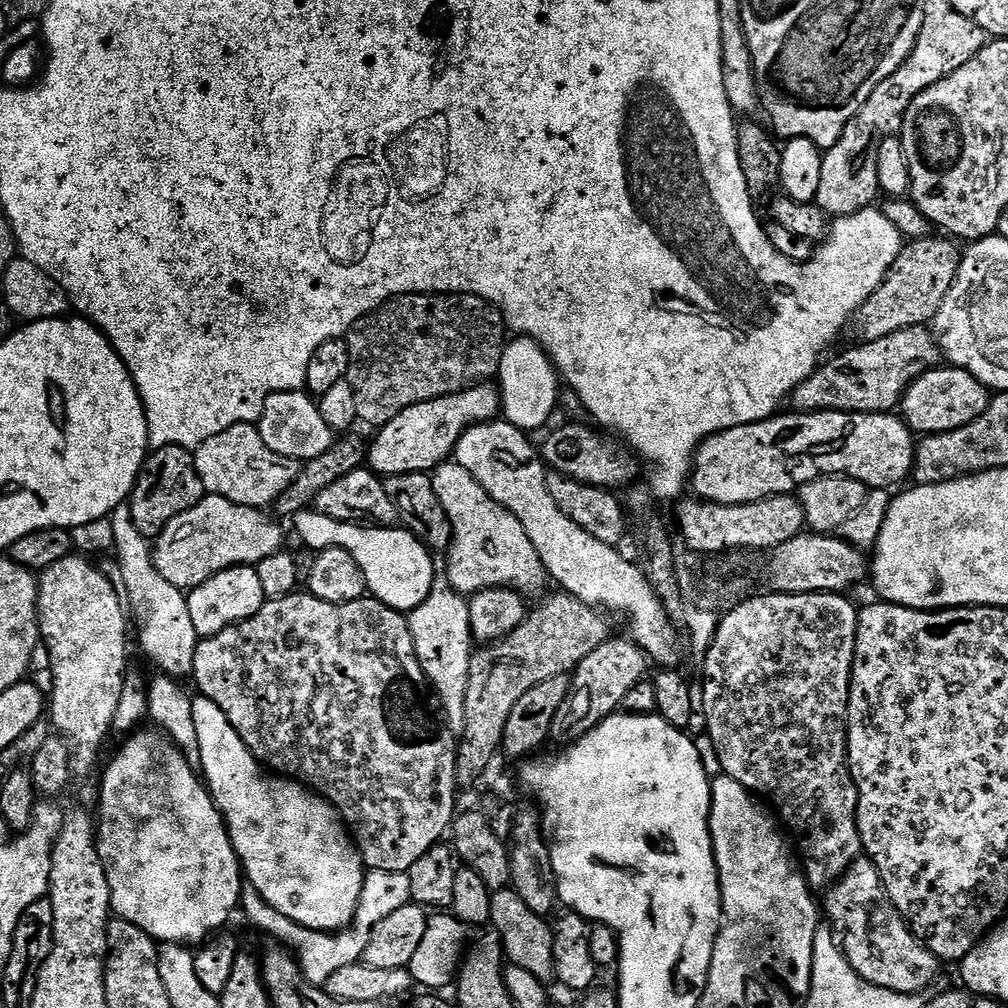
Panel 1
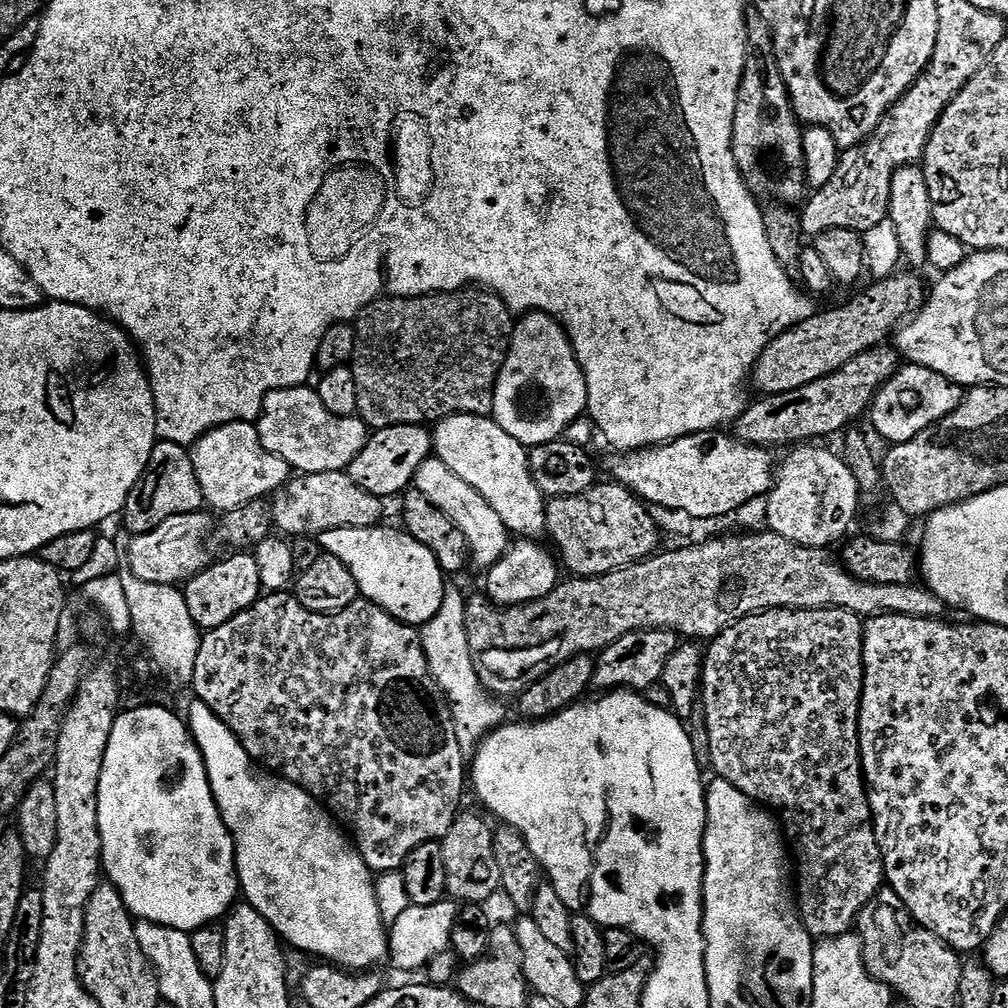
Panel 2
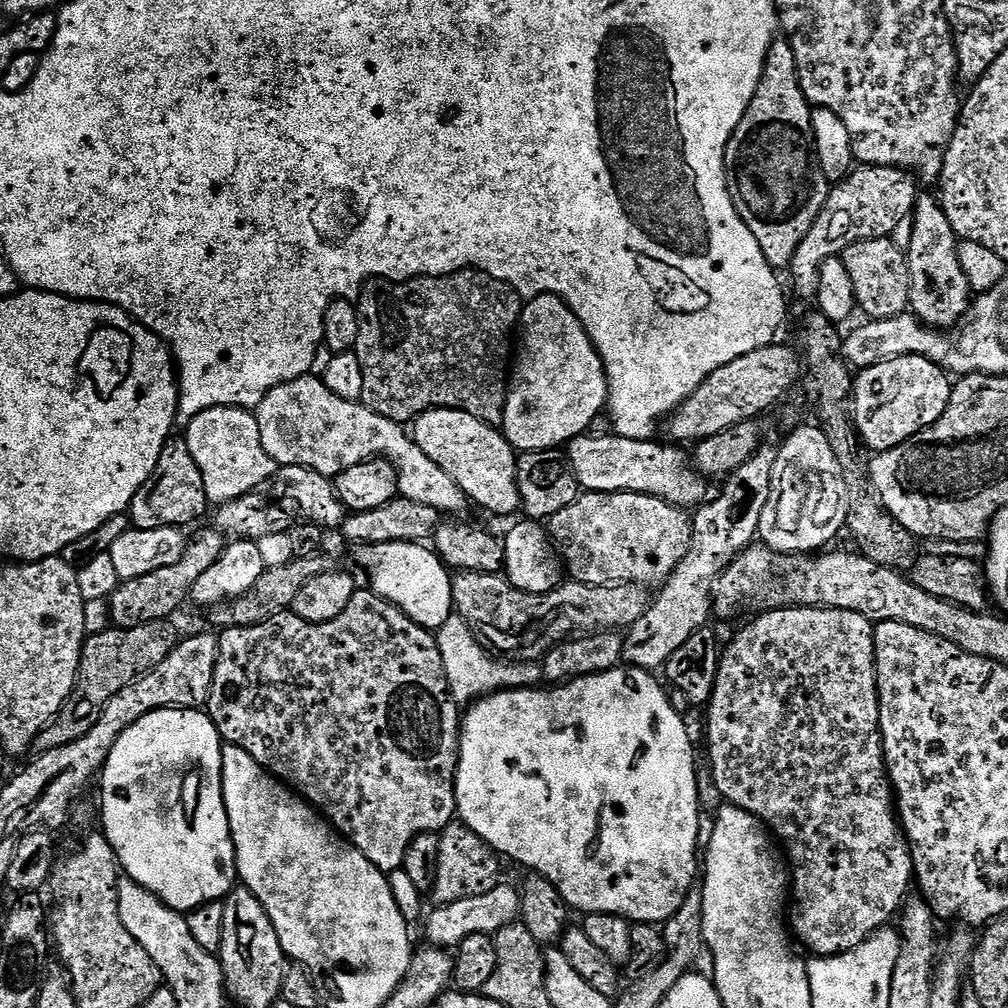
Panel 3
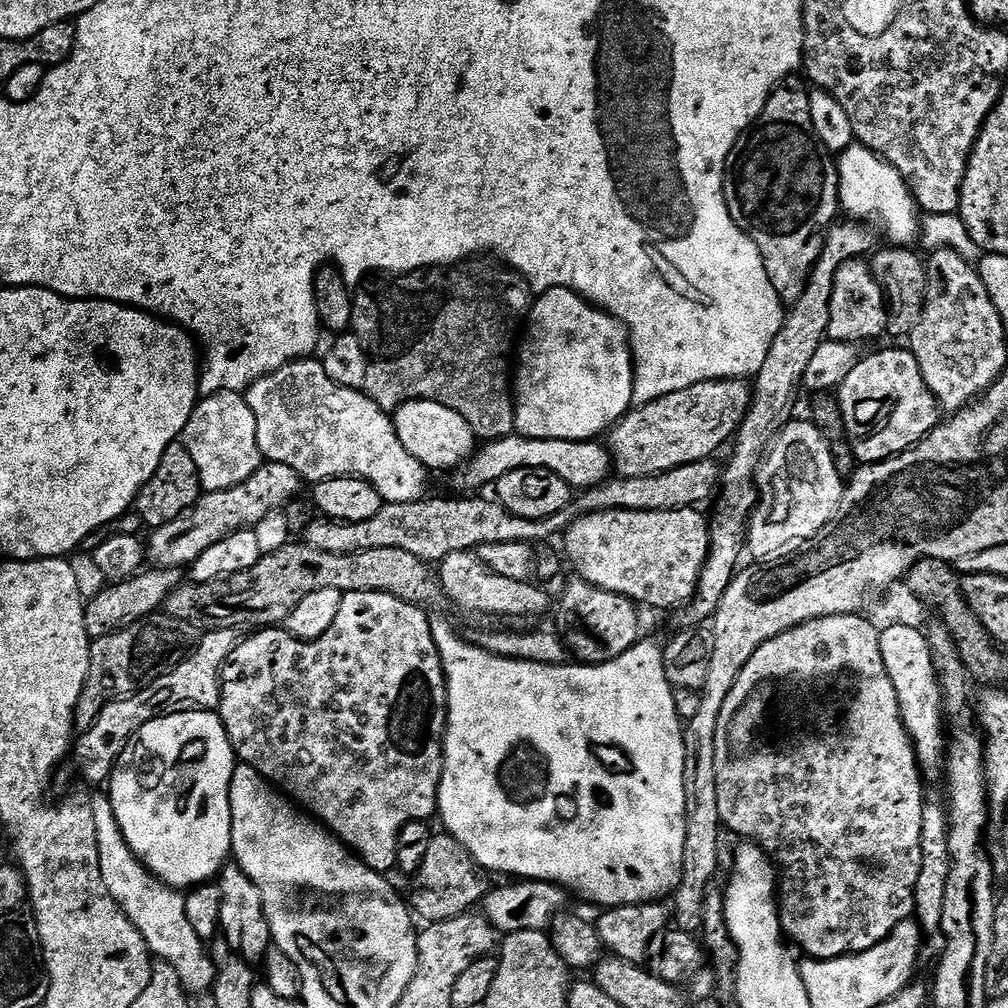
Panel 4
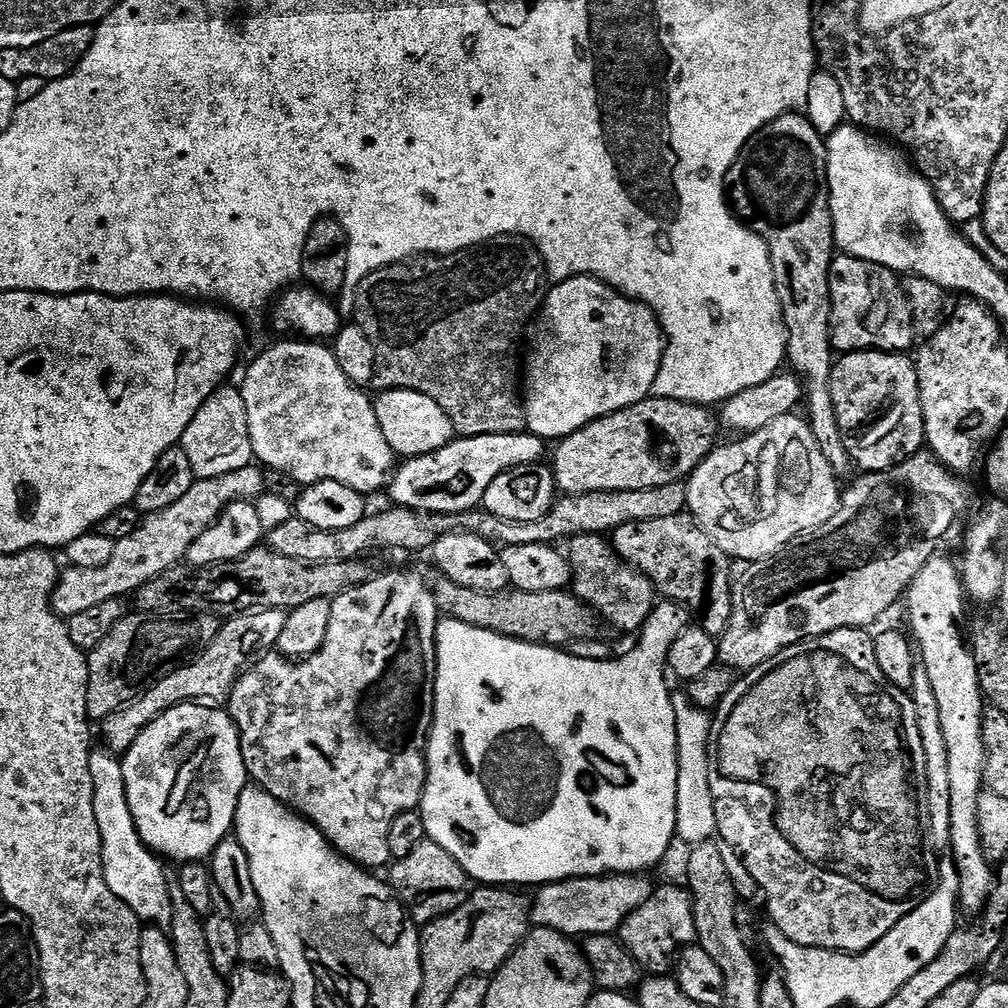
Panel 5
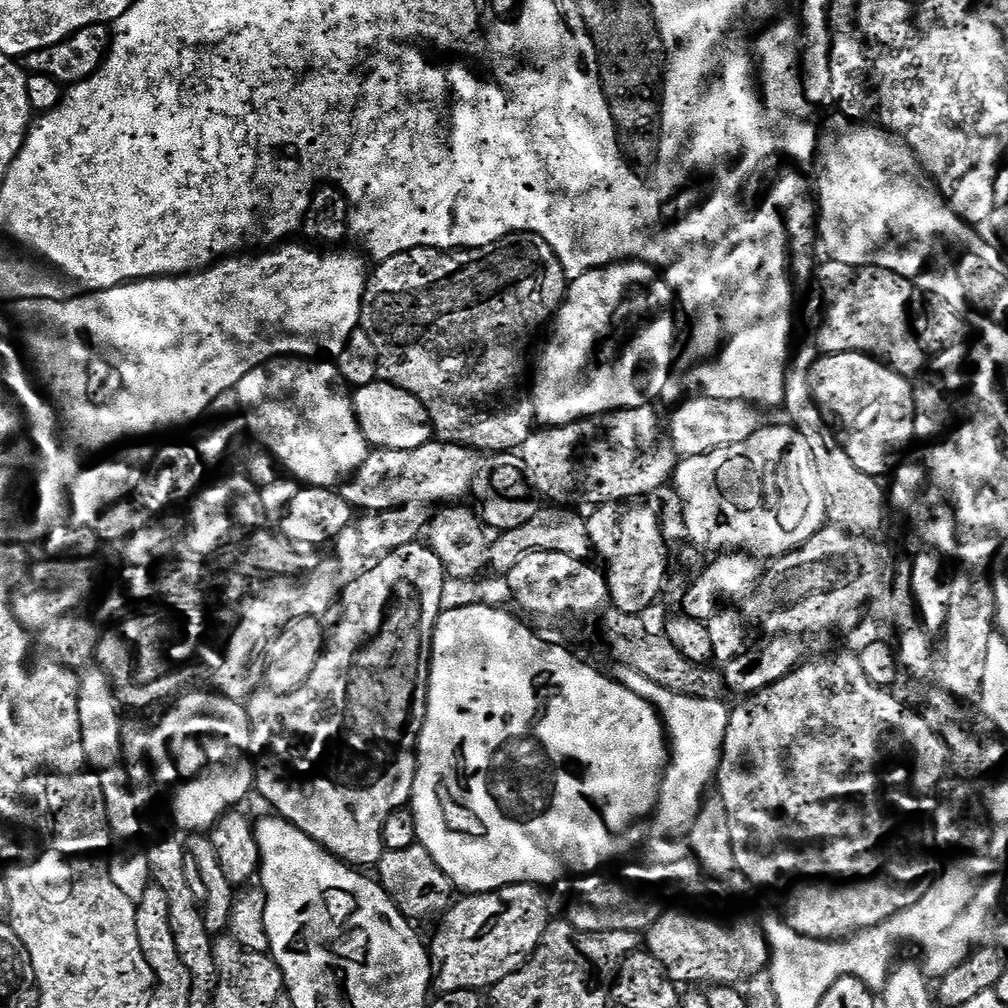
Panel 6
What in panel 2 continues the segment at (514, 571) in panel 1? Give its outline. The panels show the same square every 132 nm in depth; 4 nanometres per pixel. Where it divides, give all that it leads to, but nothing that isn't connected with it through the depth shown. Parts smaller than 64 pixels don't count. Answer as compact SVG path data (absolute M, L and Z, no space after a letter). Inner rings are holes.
M435 458L424 460L416 475L414 488L415 491L426 494L426 498L430 498L430 502L434 502L434 506L438 506L442 514L452 519L453 526L462 534L466 534L473 565L477 564L481 570L487 570L493 568L504 557L504 553L510 547L508 527L504 525L502 518L498 518L497 512L489 506L486 498L482 498L482 494L478 494L474 486L462 482L462 478L458 478L458 474L454 474L454 470L446 466L446 462Z

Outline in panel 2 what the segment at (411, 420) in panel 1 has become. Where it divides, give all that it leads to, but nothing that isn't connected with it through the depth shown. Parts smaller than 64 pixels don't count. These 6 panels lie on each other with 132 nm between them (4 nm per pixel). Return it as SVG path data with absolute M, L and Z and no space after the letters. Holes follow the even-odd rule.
M399 424L389 428L377 428L369 435L358 458L346 469L348 476L370 494L381 498L399 497L409 491L424 460L434 452L434 436L423 424Z

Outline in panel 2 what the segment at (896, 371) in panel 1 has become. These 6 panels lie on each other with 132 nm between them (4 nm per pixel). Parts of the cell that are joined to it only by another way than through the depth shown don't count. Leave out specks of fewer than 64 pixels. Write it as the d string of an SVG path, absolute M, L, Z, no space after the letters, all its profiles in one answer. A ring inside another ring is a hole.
M877 346L866 350L834 370L834 374L810 382L810 386L798 386L798 390L786 390L786 394L761 395L756 398L760 400L753 399L748 409L734 421L734 435L741 444L775 450L816 442L819 436L832 436L835 432L843 433L851 420L871 409L878 390L901 364L895 347Z

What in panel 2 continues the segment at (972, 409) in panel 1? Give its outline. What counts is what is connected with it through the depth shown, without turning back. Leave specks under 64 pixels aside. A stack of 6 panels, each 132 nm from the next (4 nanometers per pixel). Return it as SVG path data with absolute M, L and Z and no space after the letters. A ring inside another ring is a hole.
M905 363L878 390L870 409L872 428L889 445L910 442L922 430L934 428L964 400L965 389L926 366Z

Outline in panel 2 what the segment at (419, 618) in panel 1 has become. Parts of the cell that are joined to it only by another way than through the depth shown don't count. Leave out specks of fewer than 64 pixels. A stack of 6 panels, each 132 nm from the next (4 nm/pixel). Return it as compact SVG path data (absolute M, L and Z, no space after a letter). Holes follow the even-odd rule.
M452 586L445 587L442 604L437 614L422 625L419 634L432 677L435 678L440 692L448 702L449 710L452 711L454 734L458 734L458 746L462 746L465 757L472 758L475 757L480 743L495 728L505 723L509 716L507 710L504 709L505 701L487 692L476 673L476 667L472 661L472 651L466 638L465 603L465 593L460 593Z

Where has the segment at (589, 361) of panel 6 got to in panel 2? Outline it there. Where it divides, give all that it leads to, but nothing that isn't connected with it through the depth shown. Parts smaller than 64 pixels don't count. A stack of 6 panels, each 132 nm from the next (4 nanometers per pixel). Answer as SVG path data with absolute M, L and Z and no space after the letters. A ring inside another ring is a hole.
M525 312L515 321L508 353L496 379L491 419L510 438L536 448L561 439L576 419L588 410L588 391L582 366L564 327L545 312Z

